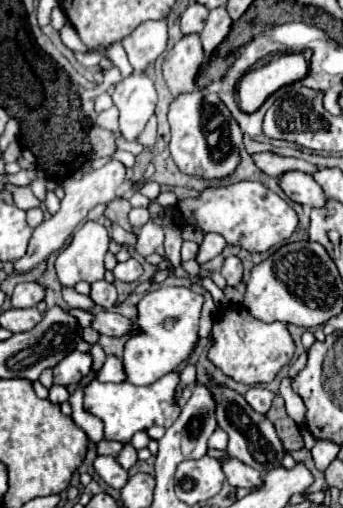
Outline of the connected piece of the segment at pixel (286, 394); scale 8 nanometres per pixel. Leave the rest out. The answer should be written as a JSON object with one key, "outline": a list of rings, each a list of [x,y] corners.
{"outline":[[[290,377],[282,379],[282,383],[280,383],[280,397],[286,401],[286,413],[288,413],[298,425],[302,425],[302,423],[304,423],[306,407],[304,407],[304,401],[292,391],[292,387],[290,387]]]}

